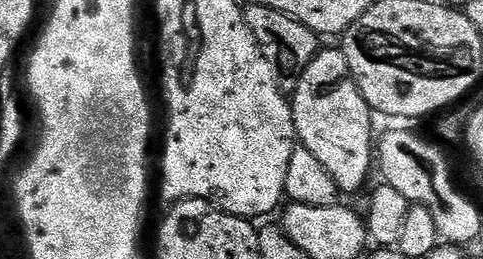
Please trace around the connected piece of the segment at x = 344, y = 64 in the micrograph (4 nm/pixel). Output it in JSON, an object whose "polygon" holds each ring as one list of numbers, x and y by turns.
{"polygon":[[320,49,313,60,298,75,299,83,295,86,295,95,290,95,289,101,293,112,295,137,298,145,304,150,313,152,315,159,333,176,337,188,344,195,355,194,367,182,367,176,373,172,373,138,371,142,371,105,361,96,353,76,349,72,349,60,345,60,342,49]]}

